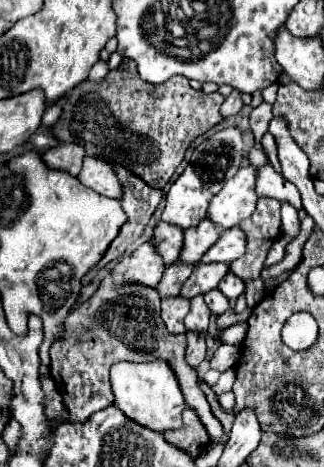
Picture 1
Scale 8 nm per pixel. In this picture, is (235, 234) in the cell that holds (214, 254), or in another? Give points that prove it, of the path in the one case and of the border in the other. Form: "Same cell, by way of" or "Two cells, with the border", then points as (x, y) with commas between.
Same cell, by way of (216, 256), (235, 249)

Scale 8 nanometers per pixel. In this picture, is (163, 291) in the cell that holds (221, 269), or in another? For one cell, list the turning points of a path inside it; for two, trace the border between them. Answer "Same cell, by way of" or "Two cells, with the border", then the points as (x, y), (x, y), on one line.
Two cells, with the border (179, 296), (182, 285), (188, 280), (195, 266)

